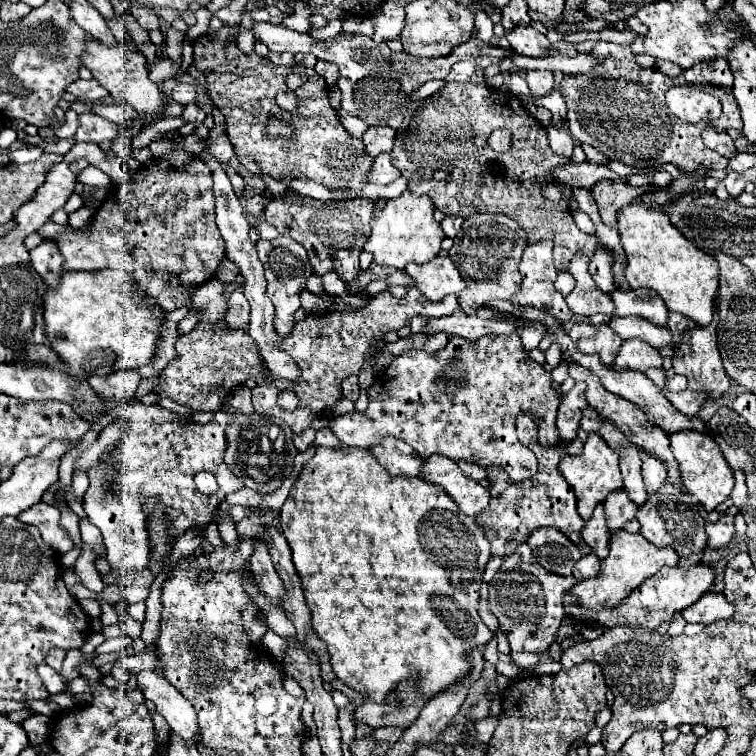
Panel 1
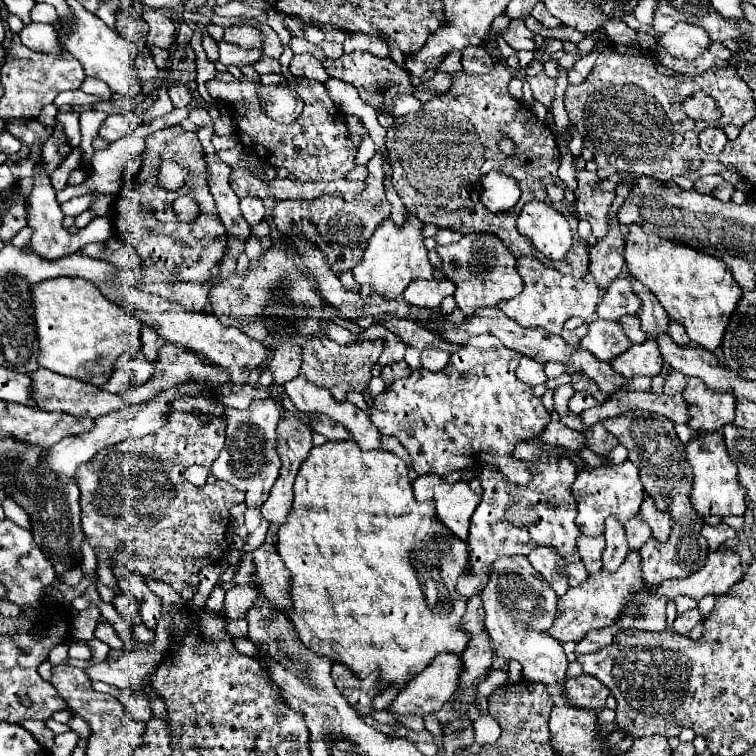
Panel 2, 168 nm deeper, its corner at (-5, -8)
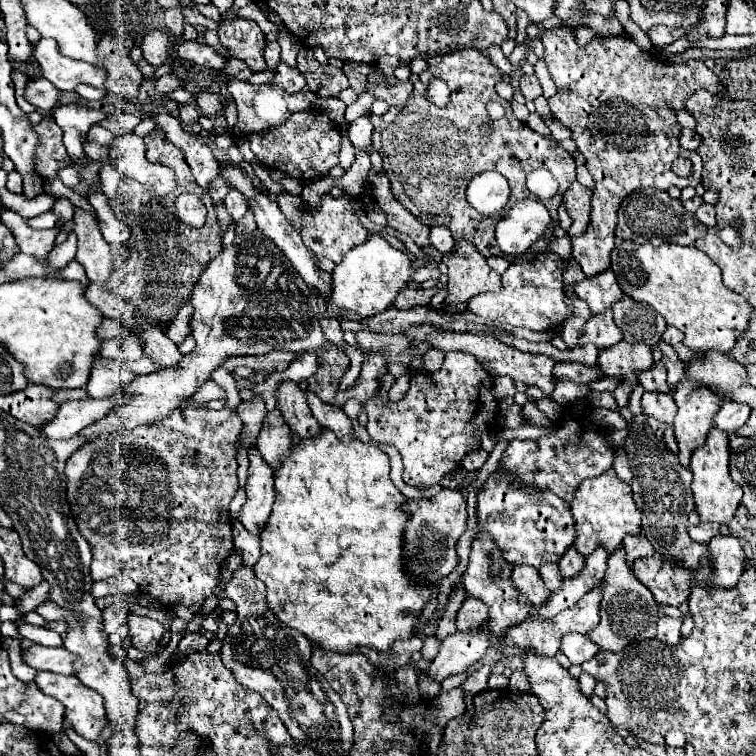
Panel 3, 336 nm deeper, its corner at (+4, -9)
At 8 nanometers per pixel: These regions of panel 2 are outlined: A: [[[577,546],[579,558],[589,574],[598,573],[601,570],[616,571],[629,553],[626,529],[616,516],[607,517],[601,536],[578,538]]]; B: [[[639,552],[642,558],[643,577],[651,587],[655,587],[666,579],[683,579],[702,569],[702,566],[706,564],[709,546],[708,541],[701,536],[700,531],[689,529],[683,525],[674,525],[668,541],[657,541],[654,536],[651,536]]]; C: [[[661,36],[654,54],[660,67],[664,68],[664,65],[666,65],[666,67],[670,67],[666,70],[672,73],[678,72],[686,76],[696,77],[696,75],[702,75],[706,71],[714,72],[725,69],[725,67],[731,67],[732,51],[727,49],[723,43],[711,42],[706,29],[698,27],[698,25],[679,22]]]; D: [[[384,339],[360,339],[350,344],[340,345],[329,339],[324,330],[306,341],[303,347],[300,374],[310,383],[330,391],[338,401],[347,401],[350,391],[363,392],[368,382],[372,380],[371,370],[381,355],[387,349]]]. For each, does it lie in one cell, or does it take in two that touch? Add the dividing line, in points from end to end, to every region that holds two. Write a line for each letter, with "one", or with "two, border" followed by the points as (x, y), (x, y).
A: two, border (602, 534), (604, 538), (604, 547), (601, 553), (602, 569)
B: one
C: two, border (711, 42), (693, 61), (684, 61), (672, 57), (658, 44)
D: one

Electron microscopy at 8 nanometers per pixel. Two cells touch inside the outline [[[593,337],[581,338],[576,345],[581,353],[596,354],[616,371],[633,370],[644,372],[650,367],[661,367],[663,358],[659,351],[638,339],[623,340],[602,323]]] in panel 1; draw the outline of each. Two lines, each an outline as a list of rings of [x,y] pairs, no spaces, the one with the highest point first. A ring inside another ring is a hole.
[[[602,323],[597,326],[597,332],[593,337],[581,338],[576,345],[581,353],[596,354],[608,366],[617,358],[623,344],[623,339],[609,327],[609,324]]]
[[[638,339],[623,340],[617,358],[612,361],[616,371],[633,370],[644,372],[650,367],[661,367],[663,358],[659,351]]]

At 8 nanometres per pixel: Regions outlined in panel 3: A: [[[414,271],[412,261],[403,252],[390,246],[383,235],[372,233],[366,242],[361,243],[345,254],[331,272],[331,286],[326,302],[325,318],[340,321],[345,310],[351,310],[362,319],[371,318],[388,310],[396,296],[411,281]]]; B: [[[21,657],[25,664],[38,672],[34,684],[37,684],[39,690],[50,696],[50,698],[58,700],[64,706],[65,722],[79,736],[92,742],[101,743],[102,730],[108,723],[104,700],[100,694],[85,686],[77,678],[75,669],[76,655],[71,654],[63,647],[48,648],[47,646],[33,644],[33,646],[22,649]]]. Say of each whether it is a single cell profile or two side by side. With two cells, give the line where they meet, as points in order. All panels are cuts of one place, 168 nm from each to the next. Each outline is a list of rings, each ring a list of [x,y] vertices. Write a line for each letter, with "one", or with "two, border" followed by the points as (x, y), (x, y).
A: one
B: two, border (38, 673), (43, 670), (75, 675)

